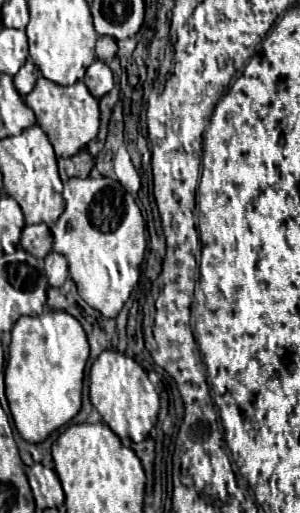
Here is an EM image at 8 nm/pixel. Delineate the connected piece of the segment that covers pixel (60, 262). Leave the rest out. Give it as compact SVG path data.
M57 252L47 254L47 258L45 258L45 274L47 274L47 280L49 280L49 284L53 288L63 286L65 280L67 280L67 274L69 274L65 256L61 256Z

